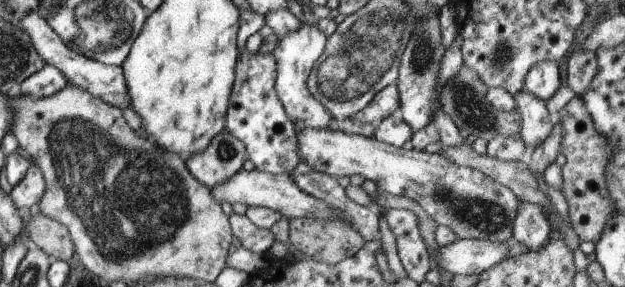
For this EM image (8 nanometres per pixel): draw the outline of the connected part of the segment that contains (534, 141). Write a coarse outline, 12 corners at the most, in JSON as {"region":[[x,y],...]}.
{"region":[[524,89],[512,96],[521,117],[518,134],[538,147],[555,117]]}

